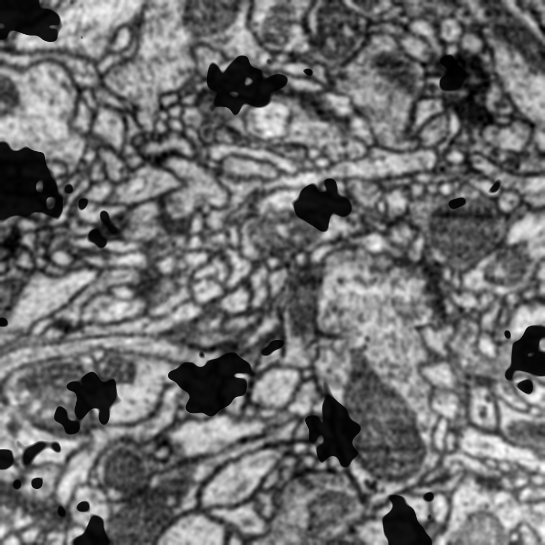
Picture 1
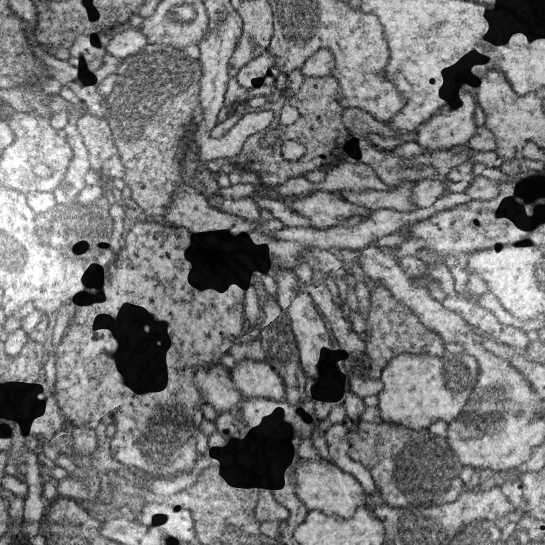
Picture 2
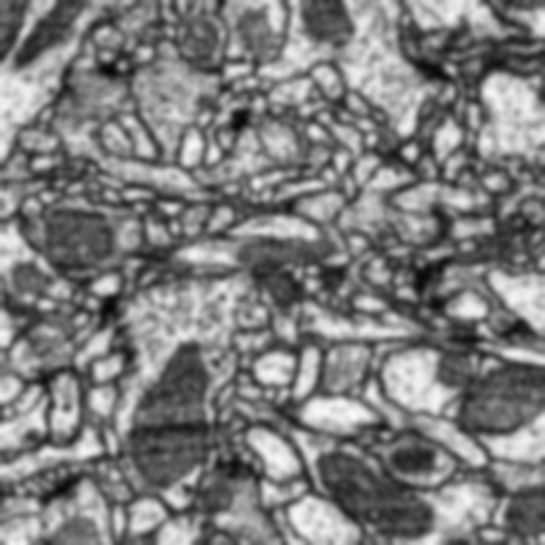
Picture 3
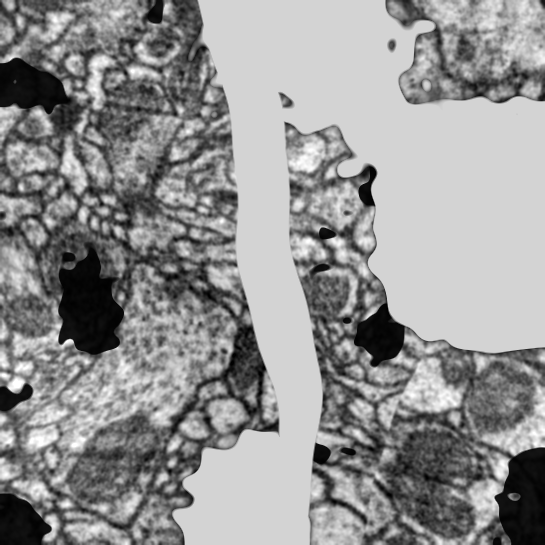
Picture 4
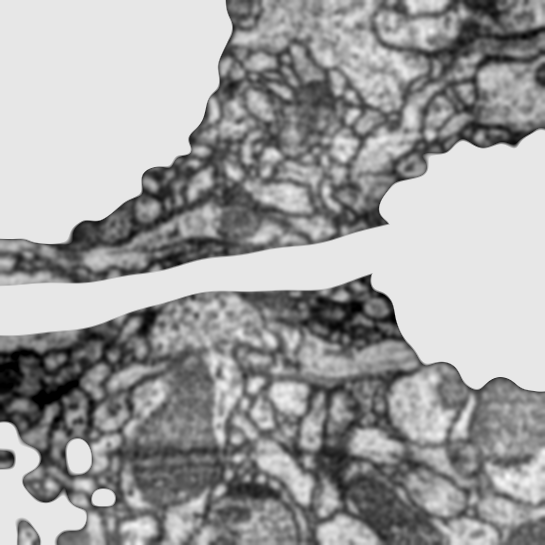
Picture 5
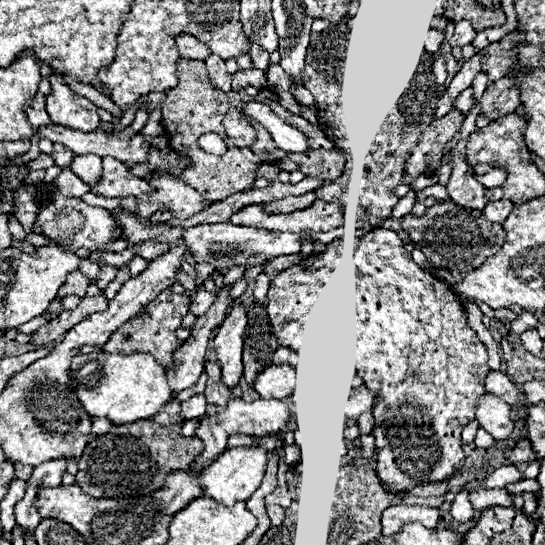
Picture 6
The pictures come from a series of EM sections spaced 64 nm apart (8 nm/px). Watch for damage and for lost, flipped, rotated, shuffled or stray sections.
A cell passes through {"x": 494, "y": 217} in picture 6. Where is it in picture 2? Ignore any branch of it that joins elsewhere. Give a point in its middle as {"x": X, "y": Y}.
{"x": 41, "y": 203}

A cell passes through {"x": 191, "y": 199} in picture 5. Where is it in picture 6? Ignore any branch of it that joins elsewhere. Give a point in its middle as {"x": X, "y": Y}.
{"x": 298, "y": 203}

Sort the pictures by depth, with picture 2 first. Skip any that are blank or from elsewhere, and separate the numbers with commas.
2, 6, 4, 1, 3, 5

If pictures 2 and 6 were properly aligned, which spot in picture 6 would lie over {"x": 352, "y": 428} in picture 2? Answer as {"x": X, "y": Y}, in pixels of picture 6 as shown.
{"x": 199, "y": 422}

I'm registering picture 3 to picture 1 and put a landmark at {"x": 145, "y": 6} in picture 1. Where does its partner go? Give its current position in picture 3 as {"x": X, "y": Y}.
{"x": 397, "y": 13}

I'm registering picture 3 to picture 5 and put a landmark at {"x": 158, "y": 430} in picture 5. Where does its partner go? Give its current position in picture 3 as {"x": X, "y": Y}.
{"x": 153, "y": 413}

